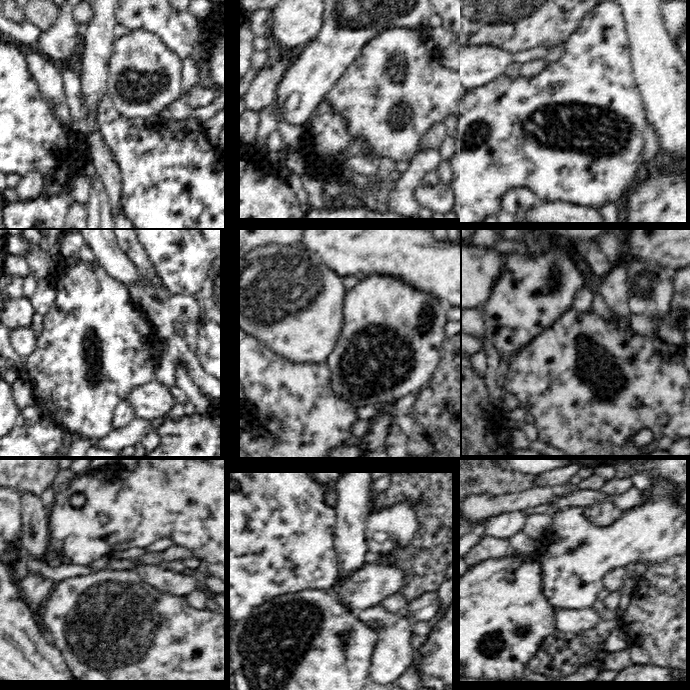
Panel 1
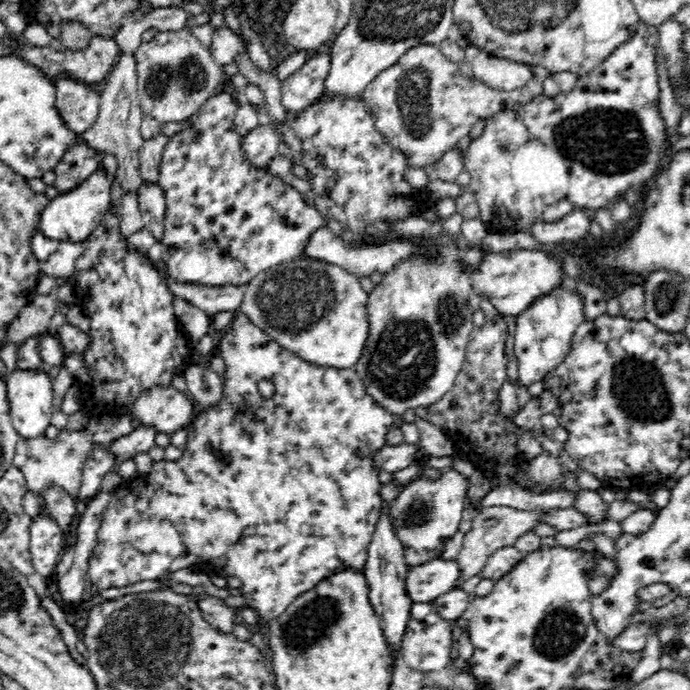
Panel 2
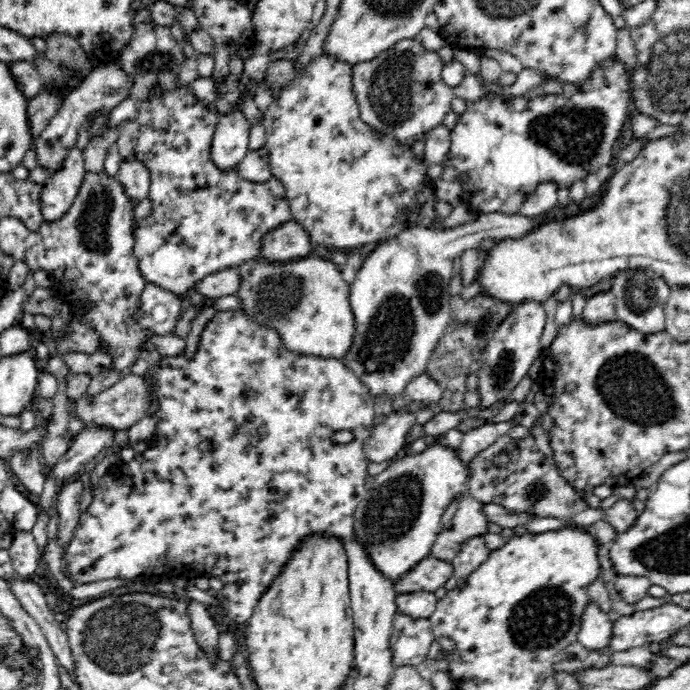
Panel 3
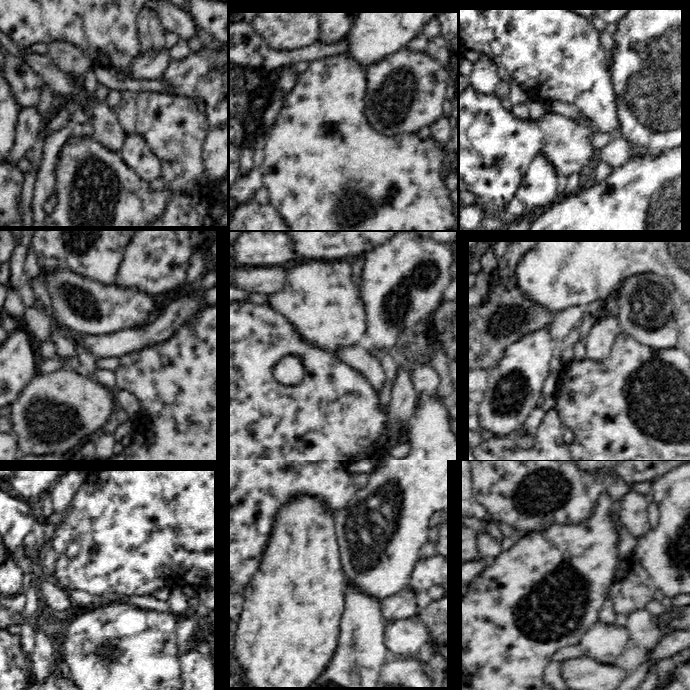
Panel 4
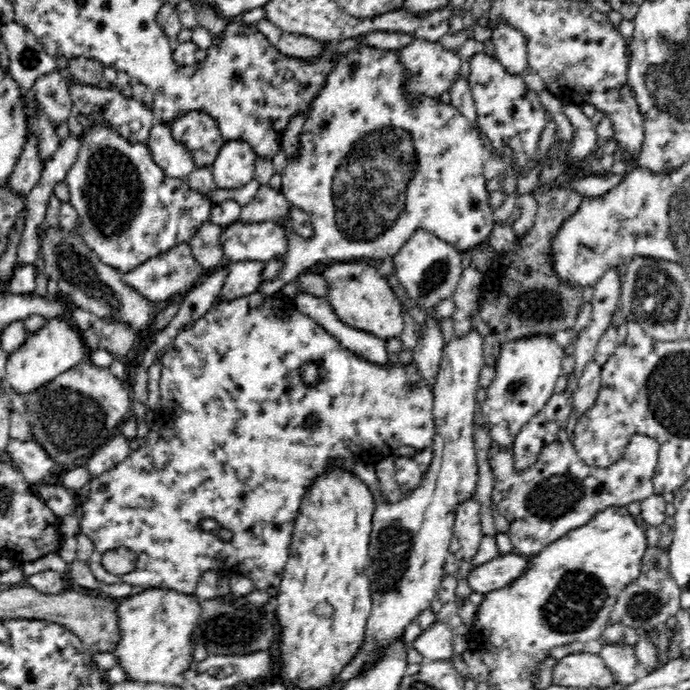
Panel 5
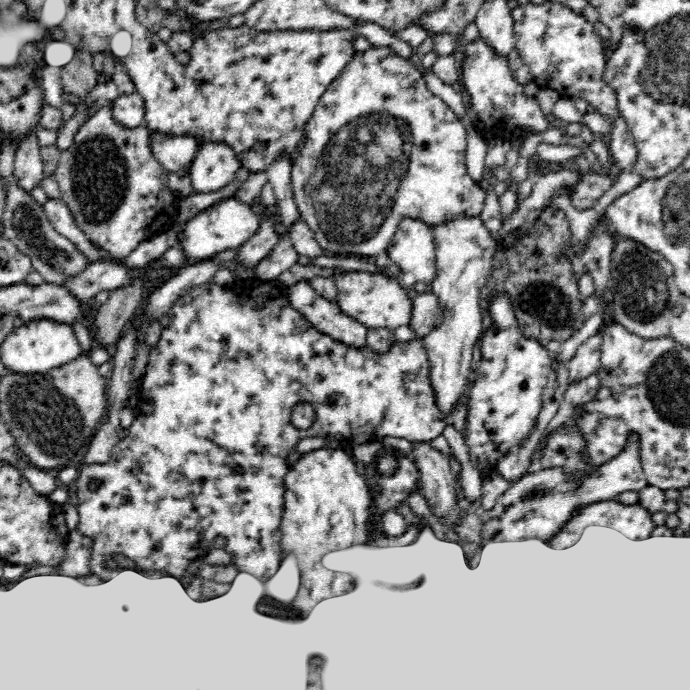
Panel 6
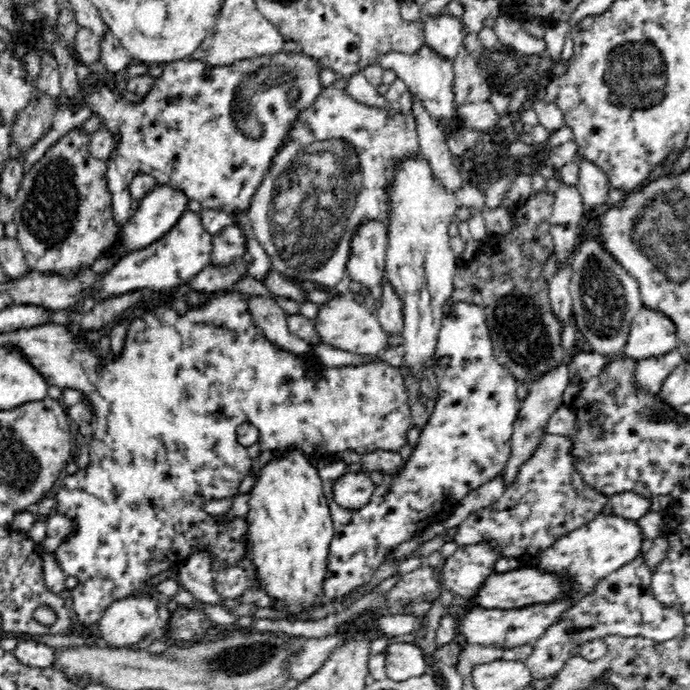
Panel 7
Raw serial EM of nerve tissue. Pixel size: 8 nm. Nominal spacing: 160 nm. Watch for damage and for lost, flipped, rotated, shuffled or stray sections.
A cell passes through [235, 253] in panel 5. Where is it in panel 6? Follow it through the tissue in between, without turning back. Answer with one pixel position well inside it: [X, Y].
[228, 226]

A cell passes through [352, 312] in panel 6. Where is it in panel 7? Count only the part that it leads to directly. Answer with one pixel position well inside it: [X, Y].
[341, 322]

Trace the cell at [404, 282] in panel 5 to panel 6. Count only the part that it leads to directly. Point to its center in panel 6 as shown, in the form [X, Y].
[413, 250]

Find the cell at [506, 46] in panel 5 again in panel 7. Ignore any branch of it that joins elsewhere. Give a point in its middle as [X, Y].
[443, 34]

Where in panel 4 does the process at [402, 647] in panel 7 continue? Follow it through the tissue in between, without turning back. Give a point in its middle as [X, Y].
[403, 638]

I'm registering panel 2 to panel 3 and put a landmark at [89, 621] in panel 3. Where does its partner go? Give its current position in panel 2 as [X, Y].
[115, 627]

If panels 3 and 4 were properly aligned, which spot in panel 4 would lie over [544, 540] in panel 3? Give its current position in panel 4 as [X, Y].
[545, 540]

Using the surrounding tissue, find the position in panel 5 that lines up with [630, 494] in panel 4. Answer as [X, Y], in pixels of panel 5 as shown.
[642, 498]

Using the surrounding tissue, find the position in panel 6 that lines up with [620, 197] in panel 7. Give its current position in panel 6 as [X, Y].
[667, 179]

